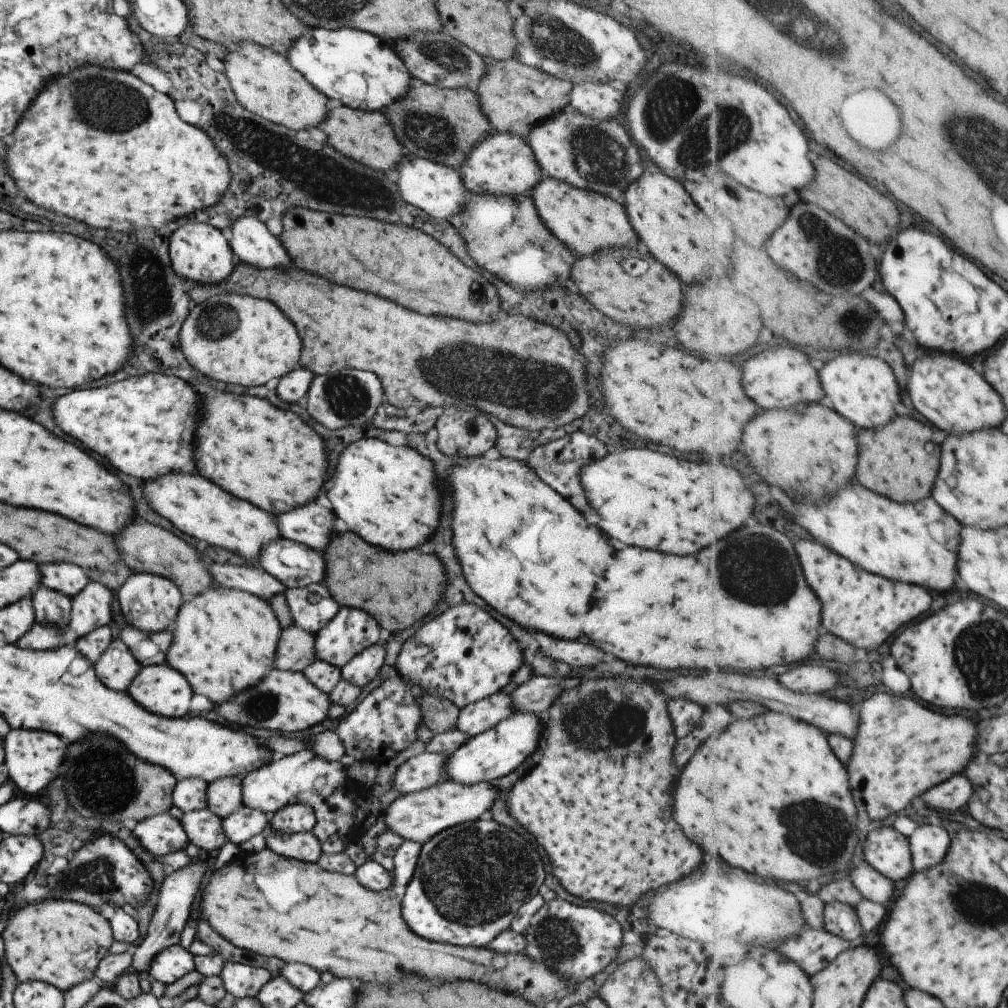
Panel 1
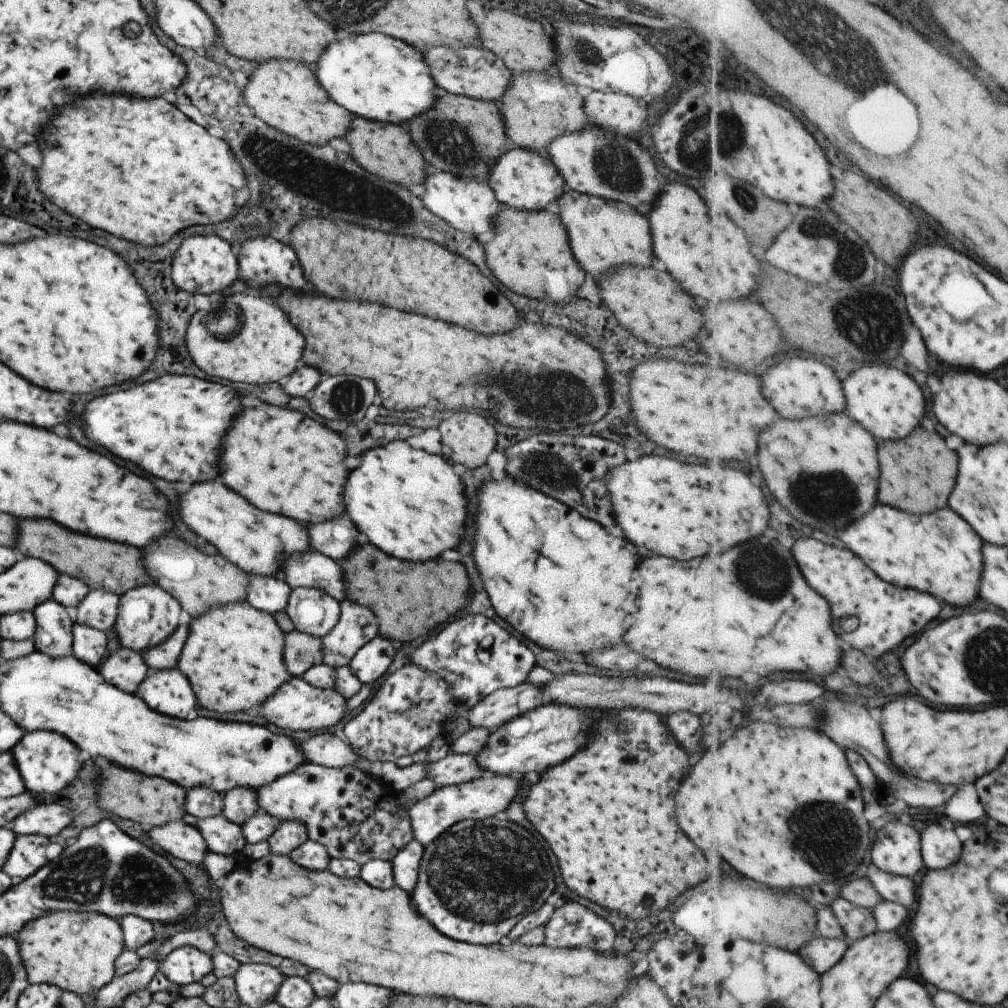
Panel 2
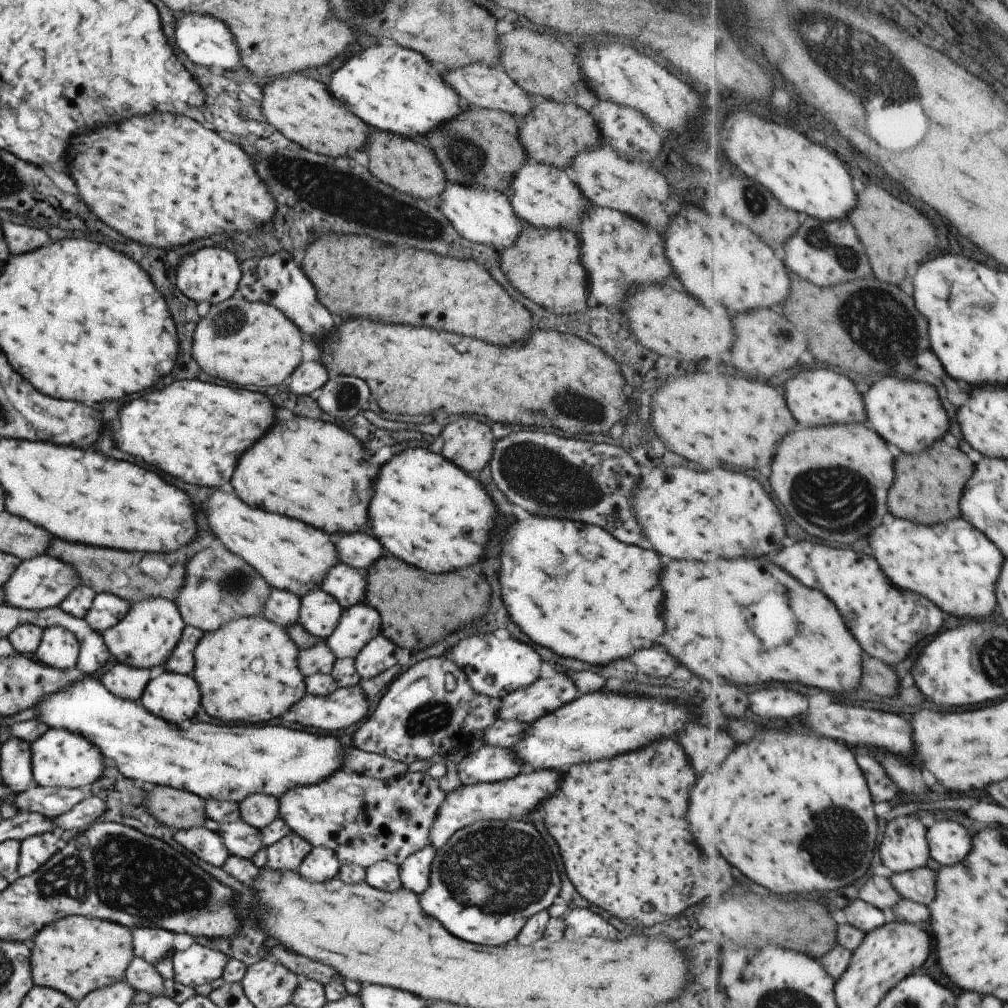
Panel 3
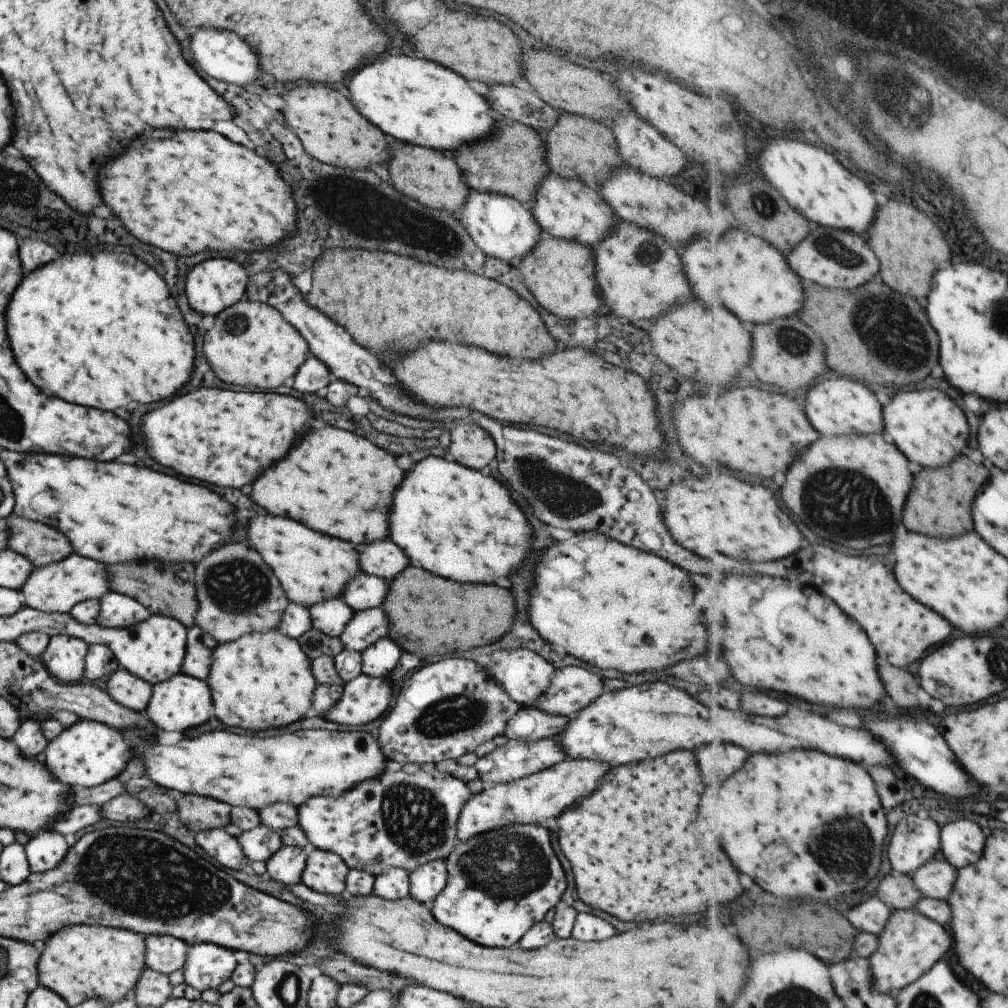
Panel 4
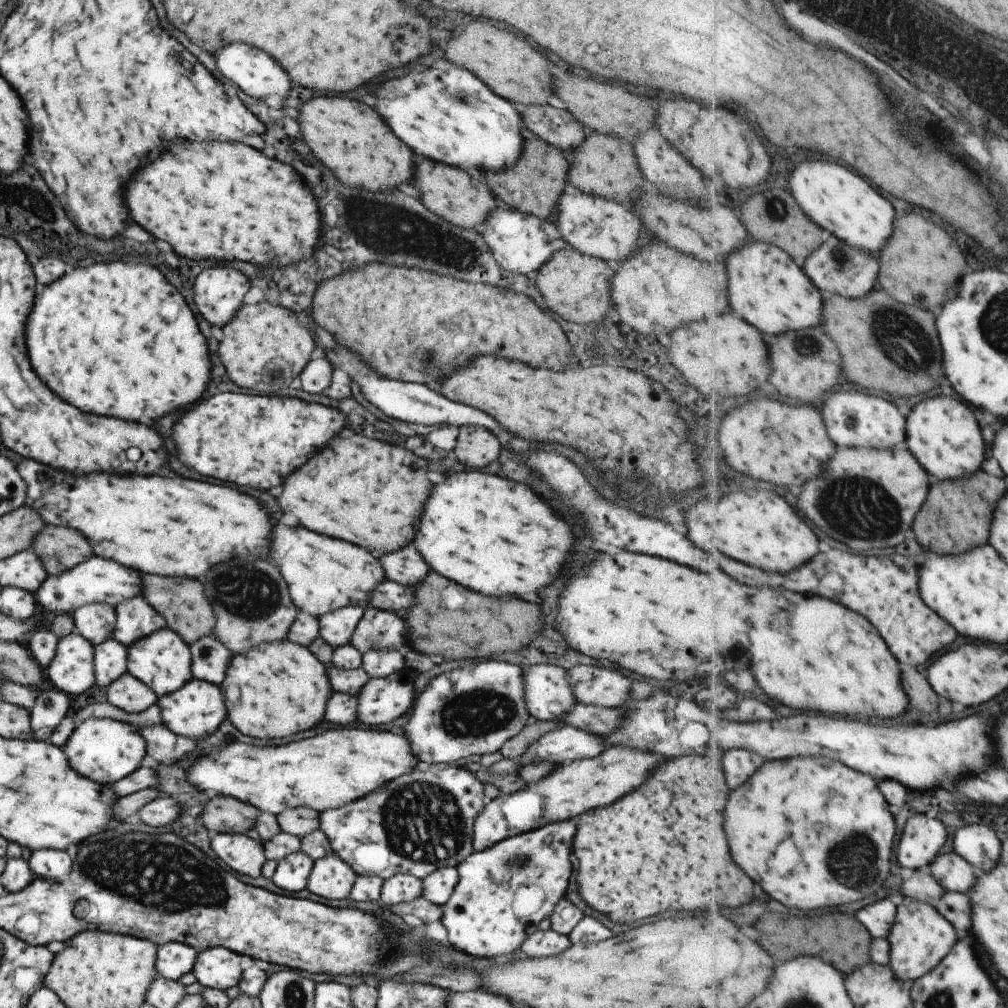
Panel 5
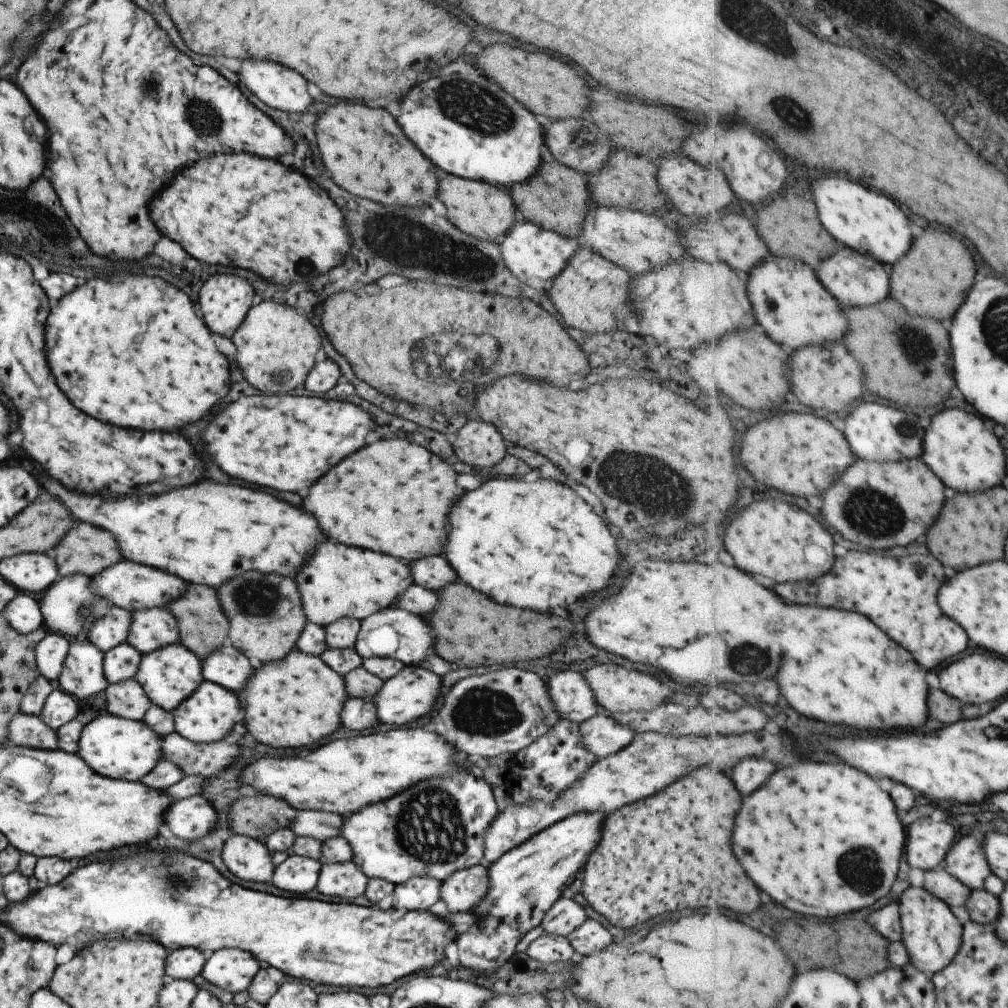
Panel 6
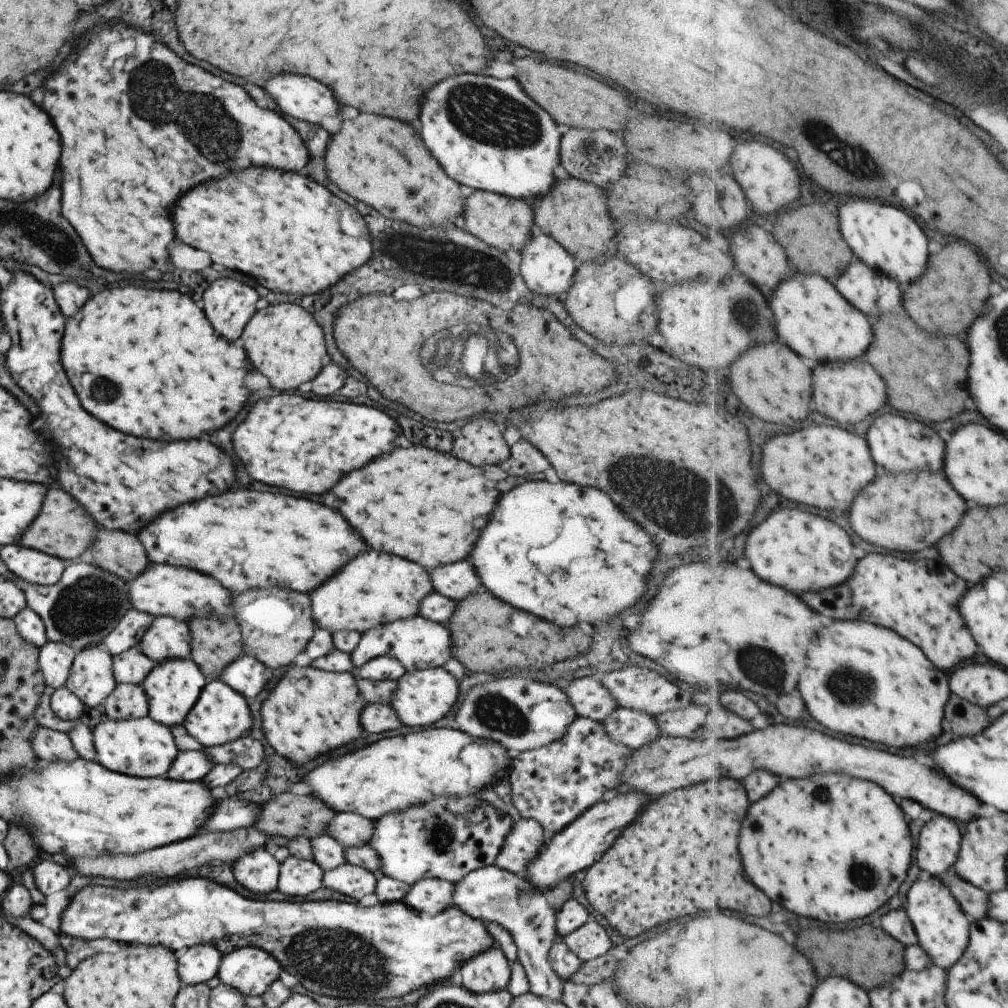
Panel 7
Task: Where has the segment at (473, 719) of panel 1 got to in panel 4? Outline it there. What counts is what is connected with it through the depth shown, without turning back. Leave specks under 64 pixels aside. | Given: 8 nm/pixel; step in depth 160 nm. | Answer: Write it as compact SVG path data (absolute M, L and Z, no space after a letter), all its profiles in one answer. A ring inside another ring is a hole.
M564 666L555 669L549 686L540 696L536 709L573 718L603 690L603 680L583 668Z

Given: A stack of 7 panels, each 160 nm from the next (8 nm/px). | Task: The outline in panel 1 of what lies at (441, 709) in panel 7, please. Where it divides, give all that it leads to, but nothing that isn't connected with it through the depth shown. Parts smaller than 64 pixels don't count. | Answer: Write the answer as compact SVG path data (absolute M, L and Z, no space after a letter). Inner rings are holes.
M273 668L255 686L247 687L247 690L242 690L231 700L217 706L217 714L229 722L237 722L243 726L293 734L323 722L328 716L330 704L328 694L313 686L302 672Z

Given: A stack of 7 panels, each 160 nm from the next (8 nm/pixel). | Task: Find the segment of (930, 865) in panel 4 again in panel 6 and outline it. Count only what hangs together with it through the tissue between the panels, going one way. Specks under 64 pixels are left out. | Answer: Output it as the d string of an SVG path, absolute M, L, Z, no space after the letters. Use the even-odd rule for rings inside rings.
M965 836L949 852L947 870L971 890L983 889L985 880L994 874L981 838Z

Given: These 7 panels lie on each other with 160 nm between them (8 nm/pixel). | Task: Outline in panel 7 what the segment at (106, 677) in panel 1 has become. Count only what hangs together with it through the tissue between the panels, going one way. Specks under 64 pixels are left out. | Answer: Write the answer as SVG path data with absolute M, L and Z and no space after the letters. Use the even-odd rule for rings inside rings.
M116 683L103 702L105 717L112 721L138 719L148 714L144 690L133 683Z

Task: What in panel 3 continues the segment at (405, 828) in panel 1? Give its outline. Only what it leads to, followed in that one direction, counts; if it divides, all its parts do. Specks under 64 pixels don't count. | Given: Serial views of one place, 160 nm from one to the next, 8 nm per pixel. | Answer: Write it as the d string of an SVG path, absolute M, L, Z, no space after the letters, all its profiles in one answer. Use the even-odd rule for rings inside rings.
M539 769L519 772L502 781L463 785L455 791L446 792L428 832L430 844L436 850L443 846L456 830L477 821L519 821L525 814L533 812L537 804L541 804L547 796L551 796L557 790L557 786L557 772Z

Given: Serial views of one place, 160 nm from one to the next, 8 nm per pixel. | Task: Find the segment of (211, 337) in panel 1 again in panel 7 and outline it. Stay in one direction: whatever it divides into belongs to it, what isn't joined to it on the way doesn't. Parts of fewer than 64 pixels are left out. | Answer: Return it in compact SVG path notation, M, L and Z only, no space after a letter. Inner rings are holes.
M293 303L268 304L264 309L255 311L244 326L240 338L249 364L269 380L271 387L281 392L295 390L301 382L313 380L315 374L322 368L321 356L326 354L321 327L303 307Z

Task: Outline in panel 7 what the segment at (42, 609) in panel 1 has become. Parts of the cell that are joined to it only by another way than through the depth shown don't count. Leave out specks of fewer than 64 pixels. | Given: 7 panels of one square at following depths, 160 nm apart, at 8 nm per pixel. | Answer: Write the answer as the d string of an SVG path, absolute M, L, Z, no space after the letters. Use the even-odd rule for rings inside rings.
M95 645L74 654L64 686L89 708L103 704L115 688L111 657L107 650Z

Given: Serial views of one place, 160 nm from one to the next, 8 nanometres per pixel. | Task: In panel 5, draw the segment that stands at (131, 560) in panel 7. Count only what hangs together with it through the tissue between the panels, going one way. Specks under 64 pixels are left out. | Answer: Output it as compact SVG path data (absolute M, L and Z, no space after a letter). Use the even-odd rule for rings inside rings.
M60 525L41 526L29 549L47 575L57 576L92 556L89 544L81 532Z

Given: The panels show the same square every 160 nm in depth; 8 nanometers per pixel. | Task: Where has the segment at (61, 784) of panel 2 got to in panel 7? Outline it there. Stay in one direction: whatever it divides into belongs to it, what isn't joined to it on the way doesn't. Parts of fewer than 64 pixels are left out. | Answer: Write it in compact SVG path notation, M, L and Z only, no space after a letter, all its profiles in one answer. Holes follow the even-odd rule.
M148 715L118 721L103 718L91 732L95 762L116 773L134 777L165 777L178 753L170 728L155 722Z

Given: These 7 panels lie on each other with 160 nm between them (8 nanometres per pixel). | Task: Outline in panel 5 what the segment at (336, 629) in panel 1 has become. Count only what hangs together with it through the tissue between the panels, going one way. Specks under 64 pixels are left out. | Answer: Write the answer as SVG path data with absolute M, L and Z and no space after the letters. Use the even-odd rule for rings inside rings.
M365 608L357 626L349 638L351 645L359 654L365 654L369 650L397 650L405 645L403 619L396 612L379 610L378 608Z

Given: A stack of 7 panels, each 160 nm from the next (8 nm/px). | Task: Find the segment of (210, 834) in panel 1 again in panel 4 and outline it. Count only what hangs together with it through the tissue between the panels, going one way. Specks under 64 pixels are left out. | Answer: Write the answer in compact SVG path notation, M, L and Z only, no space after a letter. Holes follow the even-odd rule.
M259 825L235 837L243 854L250 860L266 861L282 844L278 832Z

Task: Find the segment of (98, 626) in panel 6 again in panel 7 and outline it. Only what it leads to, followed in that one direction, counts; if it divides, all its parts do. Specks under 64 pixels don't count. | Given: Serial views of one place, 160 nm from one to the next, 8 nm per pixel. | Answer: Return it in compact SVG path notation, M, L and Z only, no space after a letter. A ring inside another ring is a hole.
M135 608L127 610L117 623L117 626L102 640L101 647L113 656L137 647L142 634L152 623L150 614L138 611Z

